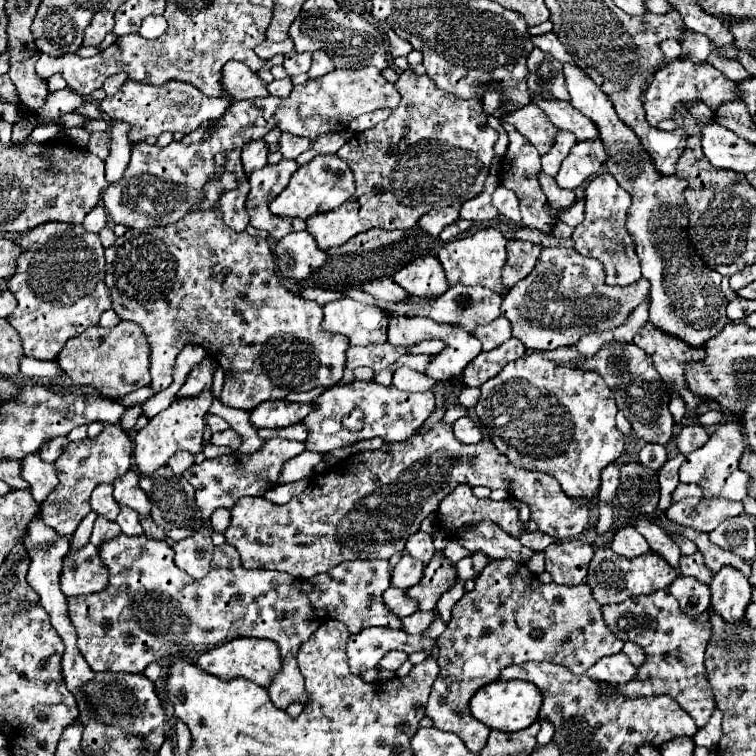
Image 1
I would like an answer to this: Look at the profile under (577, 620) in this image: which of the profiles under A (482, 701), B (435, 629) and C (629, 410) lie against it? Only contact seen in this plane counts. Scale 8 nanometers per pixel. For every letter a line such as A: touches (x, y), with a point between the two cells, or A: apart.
A: touches (470, 710)
B: touches (442, 632)
C: apart

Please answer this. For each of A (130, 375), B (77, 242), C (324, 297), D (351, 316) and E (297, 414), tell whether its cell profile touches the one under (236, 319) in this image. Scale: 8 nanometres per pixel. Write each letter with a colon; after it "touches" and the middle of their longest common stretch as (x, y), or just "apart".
A: touches (148, 345)
B: touches (105, 277)
C: touches (308, 299)
D: touches (332, 331)
E: touches (265, 401)

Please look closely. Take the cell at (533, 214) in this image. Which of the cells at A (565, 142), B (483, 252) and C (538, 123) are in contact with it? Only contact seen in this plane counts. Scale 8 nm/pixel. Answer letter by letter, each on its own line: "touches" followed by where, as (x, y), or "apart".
A: touches (541, 165)
B: apart
C: touches (523, 135)

